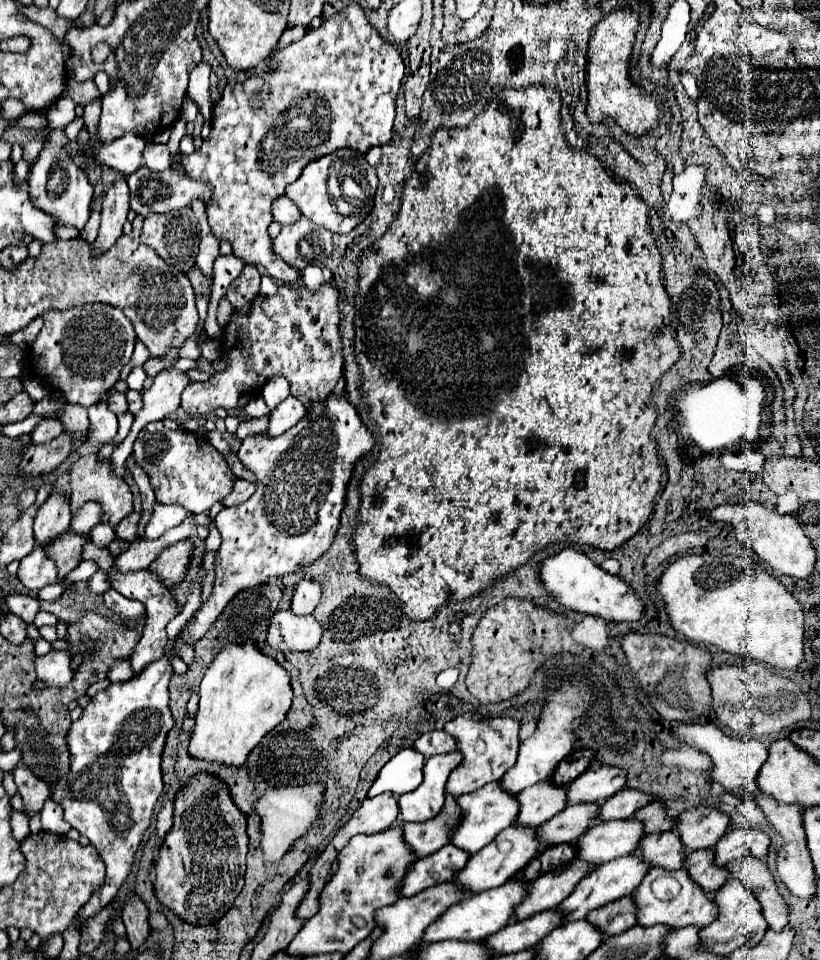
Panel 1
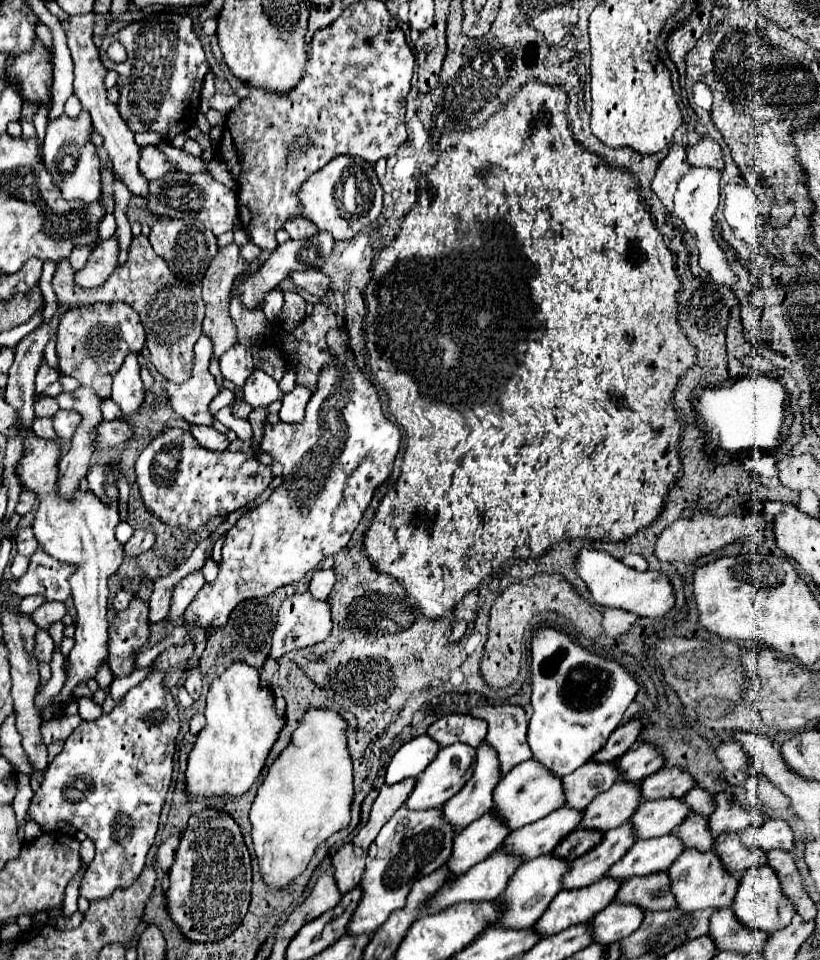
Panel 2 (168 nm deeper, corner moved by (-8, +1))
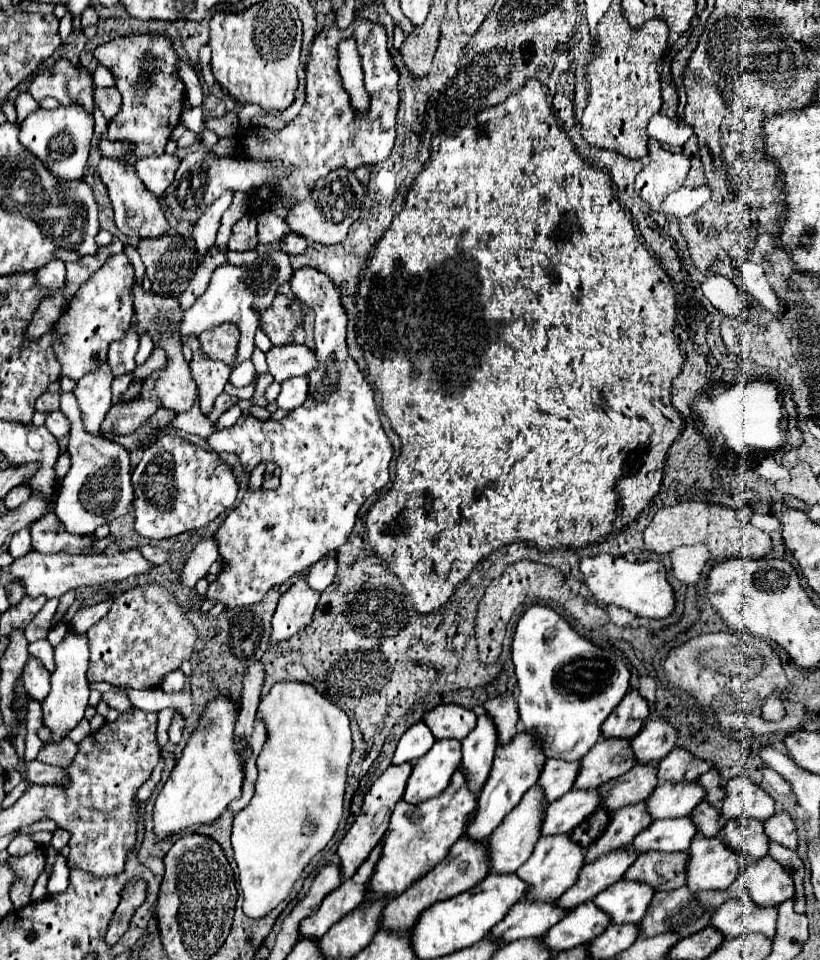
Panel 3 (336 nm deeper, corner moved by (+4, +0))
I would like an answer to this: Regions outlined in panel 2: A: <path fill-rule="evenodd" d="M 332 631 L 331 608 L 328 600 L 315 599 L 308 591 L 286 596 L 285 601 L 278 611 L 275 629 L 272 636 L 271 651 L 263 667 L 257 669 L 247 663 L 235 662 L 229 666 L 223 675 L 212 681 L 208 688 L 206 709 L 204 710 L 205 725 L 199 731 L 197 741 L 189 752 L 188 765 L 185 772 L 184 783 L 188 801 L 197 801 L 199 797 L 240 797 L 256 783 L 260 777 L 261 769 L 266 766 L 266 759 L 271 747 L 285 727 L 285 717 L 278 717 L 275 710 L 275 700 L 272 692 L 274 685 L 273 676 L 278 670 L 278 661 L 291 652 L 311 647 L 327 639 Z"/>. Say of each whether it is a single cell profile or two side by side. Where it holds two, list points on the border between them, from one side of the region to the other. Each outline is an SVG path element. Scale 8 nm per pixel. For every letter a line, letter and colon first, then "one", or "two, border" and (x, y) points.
A: two, border (260, 669), (259, 679), (261, 683), (272, 689)

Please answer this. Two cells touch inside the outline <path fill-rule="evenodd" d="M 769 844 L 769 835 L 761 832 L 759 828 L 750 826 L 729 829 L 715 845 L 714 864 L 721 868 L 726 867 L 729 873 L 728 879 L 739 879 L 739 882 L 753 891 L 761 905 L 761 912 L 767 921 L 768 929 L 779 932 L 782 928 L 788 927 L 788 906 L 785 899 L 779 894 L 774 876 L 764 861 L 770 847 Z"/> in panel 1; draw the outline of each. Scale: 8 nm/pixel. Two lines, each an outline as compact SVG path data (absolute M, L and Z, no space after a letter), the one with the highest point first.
M753 826L729 829L717 842L714 848L714 864L727 867L747 856L754 856L764 861L770 844L769 835Z
M754 856L728 864L726 867L728 879L736 878L753 891L761 905L763 918L767 921L768 929L774 932L788 927L788 906L777 890L774 876L768 870L765 861Z

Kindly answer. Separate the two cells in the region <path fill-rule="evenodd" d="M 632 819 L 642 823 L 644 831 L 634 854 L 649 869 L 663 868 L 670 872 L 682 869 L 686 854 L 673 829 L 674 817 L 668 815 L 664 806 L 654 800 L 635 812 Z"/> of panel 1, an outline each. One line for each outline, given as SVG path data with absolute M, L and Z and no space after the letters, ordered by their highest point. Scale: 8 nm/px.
M656 800L640 808L632 819L642 823L644 836L660 834L674 827L674 817L670 817L664 806Z
M673 828L660 834L644 836L634 854L647 864L649 869L663 868L670 872L682 869L686 859L683 845Z

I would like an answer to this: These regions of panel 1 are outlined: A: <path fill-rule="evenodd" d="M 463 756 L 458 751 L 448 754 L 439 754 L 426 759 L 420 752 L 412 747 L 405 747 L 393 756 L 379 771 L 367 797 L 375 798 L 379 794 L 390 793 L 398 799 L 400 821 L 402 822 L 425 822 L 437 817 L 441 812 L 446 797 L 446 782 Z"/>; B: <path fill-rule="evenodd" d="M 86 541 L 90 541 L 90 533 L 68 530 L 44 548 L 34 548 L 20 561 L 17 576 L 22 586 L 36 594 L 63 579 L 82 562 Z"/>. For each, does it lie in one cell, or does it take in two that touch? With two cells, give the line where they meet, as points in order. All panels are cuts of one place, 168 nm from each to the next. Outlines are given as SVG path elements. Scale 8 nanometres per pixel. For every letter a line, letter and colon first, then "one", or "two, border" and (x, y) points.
A: two, border (426, 759), (422, 768), (422, 782), (398, 799)
B: two, border (44, 548), (55, 562), (58, 579)

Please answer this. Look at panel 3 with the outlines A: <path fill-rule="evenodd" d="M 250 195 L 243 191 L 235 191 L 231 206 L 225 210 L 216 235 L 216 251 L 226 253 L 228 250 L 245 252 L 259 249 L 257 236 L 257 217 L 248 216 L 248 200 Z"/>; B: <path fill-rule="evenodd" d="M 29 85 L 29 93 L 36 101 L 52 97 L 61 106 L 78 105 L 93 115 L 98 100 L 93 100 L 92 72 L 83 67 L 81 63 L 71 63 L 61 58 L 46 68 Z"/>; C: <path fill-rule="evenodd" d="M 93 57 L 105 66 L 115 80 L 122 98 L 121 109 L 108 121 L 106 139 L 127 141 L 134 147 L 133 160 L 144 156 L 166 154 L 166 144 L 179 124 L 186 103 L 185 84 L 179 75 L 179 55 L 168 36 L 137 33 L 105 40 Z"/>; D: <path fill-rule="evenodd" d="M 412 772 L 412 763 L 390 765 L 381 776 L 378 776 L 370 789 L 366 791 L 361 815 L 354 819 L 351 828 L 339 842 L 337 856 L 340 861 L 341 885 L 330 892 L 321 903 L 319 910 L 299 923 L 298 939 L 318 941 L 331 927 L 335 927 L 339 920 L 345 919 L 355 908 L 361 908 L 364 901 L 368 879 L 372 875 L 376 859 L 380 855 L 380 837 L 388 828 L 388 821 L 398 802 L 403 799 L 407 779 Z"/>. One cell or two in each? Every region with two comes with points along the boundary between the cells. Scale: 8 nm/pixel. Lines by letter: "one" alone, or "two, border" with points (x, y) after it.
A: two, border (246, 215), (243, 215), (233, 225), (227, 242), (228, 249)
B: one
C: one
D: two, border (378, 845), (373, 848), (353, 875), (342, 880)

